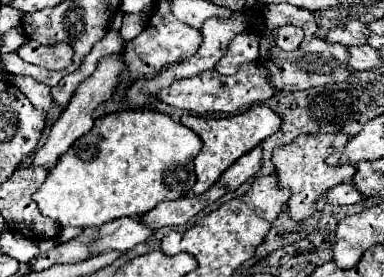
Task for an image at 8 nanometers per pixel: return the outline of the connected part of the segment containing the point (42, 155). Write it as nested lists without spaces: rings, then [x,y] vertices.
[[[122,52],[120,54],[114,54],[114,56],[108,56],[108,58],[102,58],[94,70],[92,76],[88,76],[74,92],[68,108],[60,114],[60,118],[54,122],[52,130],[50,130],[50,136],[46,140],[46,144],[34,154],[34,164],[36,166],[46,166],[46,168],[52,168],[58,158],[72,146],[72,142],[76,138],[80,138],[84,132],[90,132],[90,128],[94,126],[94,110],[112,98],[116,86],[120,84],[120,76],[122,76],[122,70],[124,70],[124,60],[122,60]]]

